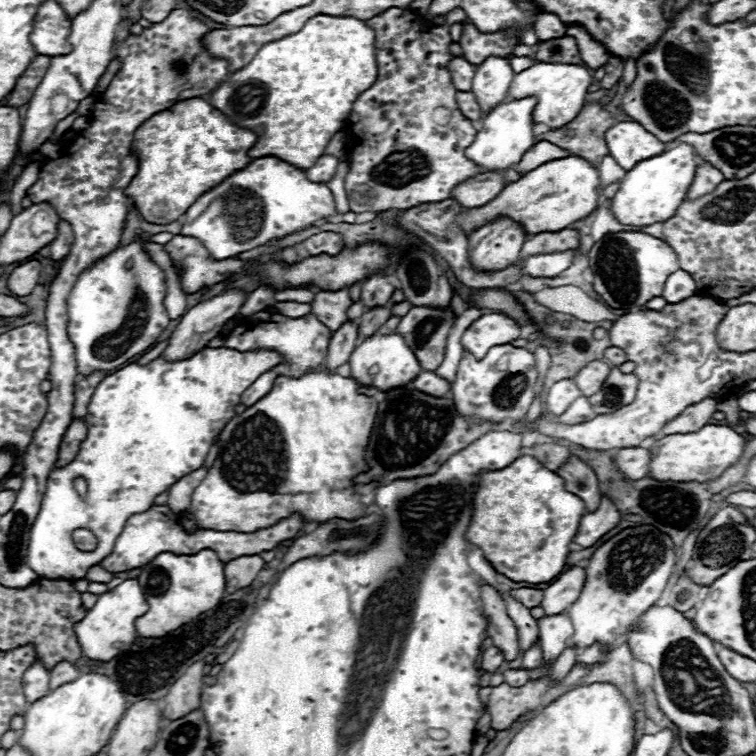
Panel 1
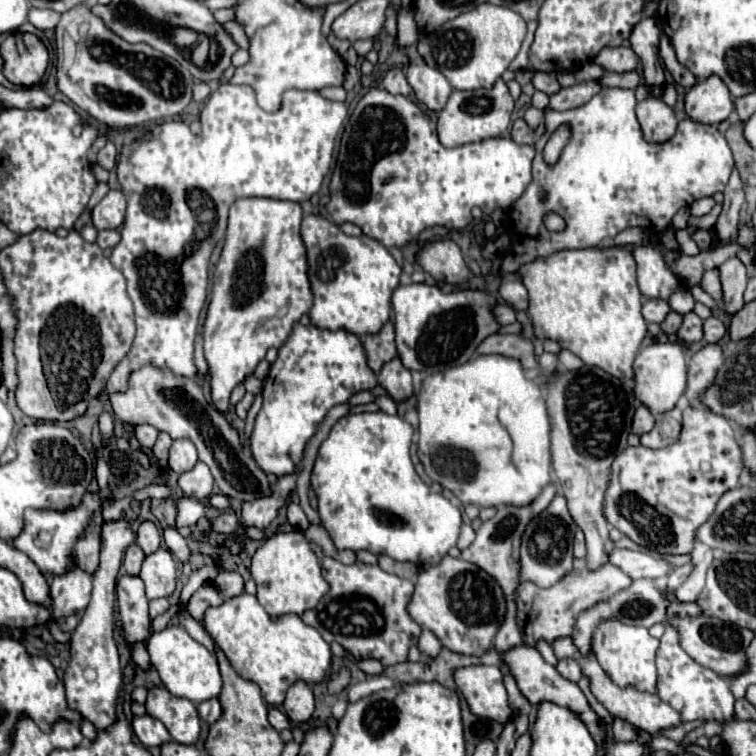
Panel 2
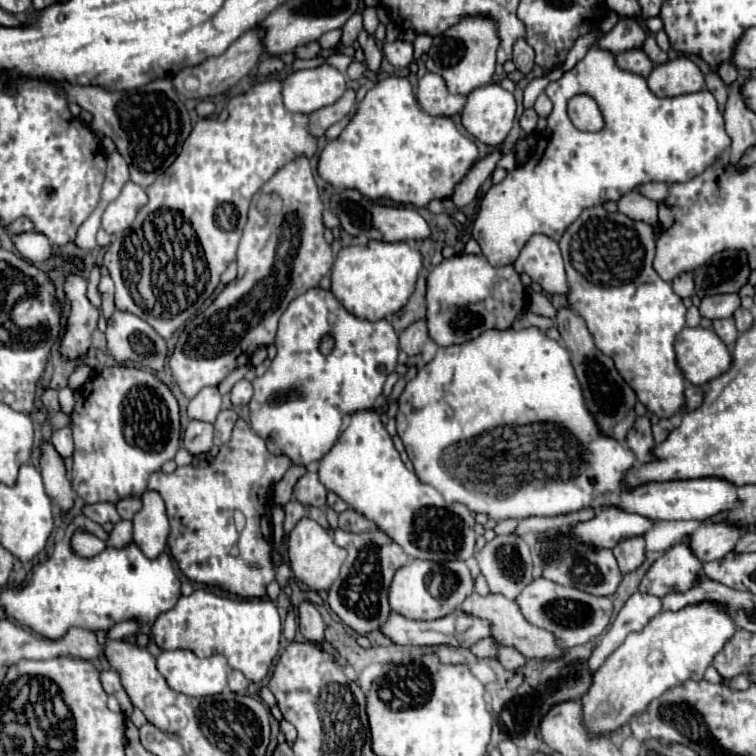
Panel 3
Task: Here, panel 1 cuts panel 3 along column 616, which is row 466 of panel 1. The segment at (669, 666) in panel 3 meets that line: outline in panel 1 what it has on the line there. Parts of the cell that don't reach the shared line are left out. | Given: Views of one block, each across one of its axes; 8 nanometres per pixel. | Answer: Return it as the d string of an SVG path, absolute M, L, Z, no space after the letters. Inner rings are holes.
M706 424L698 432L662 436L662 438L656 438L648 448L652 456L648 466L648 476L652 476L654 480L676 480L676 482L714 480L742 456L744 444L746 440L730 426L716 426L716 424Z

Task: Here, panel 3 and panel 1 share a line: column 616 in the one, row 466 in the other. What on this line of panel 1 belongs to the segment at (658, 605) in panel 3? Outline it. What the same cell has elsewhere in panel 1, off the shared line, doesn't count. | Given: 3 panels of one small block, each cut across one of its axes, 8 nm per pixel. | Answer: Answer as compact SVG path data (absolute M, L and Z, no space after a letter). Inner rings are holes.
M622 448L612 454L612 462L618 472L628 480L640 480L648 474L650 454L646 448Z

